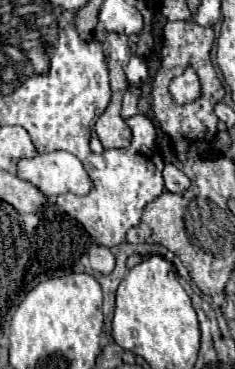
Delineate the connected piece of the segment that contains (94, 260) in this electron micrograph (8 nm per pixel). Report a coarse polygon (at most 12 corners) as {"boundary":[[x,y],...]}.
{"boundary":[[90,246],[92,270],[110,274],[114,254],[106,246]]}

